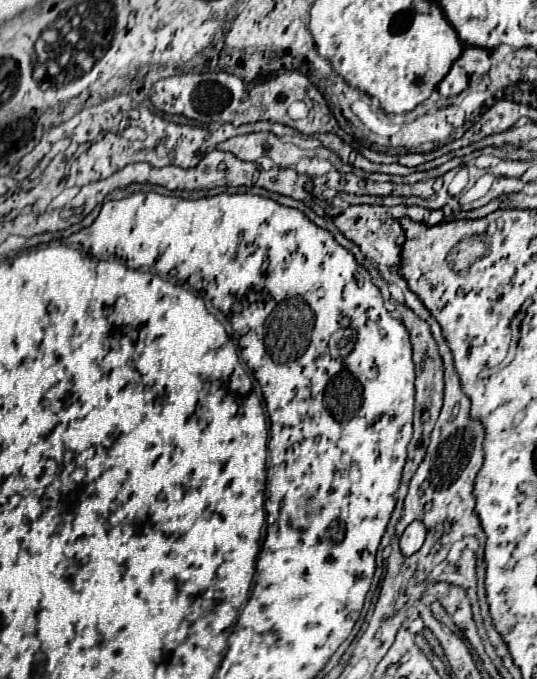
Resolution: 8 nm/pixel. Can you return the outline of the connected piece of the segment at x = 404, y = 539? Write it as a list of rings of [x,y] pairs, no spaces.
[[[412,521],[400,535],[400,549],[404,557],[414,555],[422,547],[424,539],[426,539],[426,527],[420,521]]]

